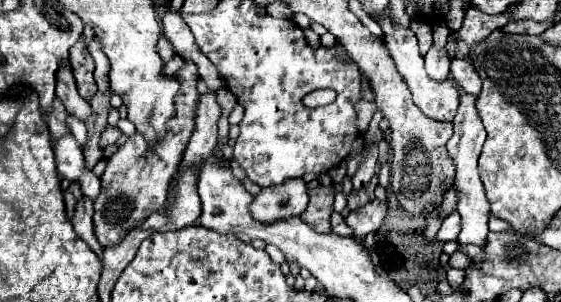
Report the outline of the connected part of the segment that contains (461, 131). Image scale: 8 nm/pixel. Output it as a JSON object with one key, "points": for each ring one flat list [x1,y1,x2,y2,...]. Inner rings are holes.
{"points":[[461,94,459,100,459,112,453,120,455,126,455,134,451,136,451,140,447,142,447,150,449,156,453,158,455,166,457,166,457,176,455,176,455,186,461,190,461,198,459,198,459,208,457,212,461,214,461,234,459,234,459,242,461,244,477,244,483,246,485,238,487,238,487,220,489,220,489,202,485,198,481,180,479,180,479,172,477,172,477,158,481,154,481,146,485,142,485,128,481,124,481,118,477,114,475,102,477,98,473,94]]}

